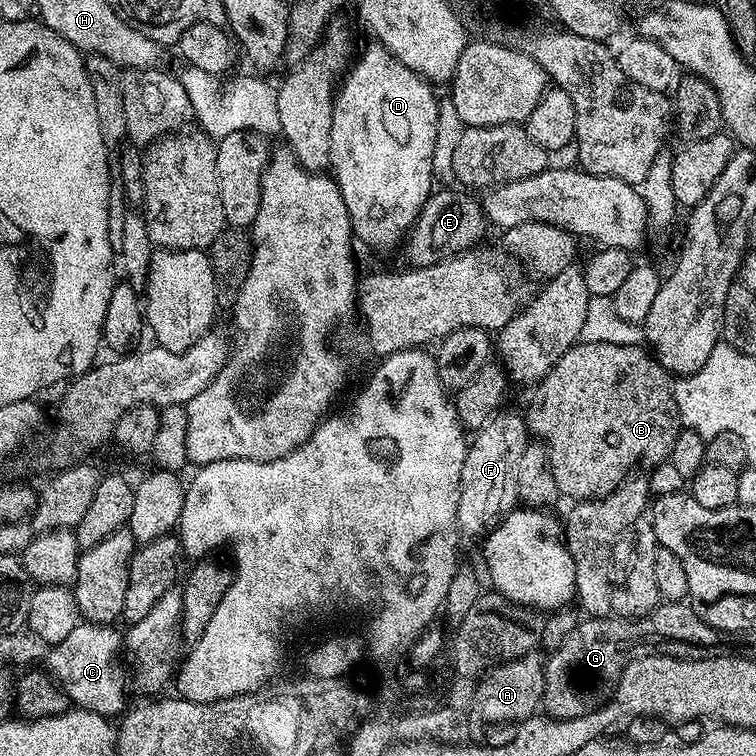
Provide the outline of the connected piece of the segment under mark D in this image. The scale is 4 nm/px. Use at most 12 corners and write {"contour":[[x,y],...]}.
{"contour":[[375,42],[332,101],[353,237],[403,245],[434,191],[440,100]]}

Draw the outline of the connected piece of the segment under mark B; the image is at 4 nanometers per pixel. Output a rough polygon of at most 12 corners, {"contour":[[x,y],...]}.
{"contour":[[577,342],[528,431],[561,497],[599,498],[682,430],[647,347]]}

